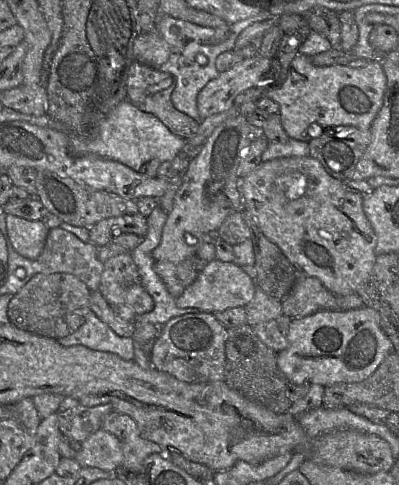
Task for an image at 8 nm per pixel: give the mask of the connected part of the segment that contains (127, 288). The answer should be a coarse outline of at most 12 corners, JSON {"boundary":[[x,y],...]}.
{"boundary":[[131,252],[103,263],[99,291],[137,315],[154,308]]}

